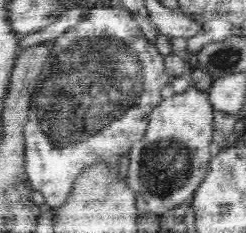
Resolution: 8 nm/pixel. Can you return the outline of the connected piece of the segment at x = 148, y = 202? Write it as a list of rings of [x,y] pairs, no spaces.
[[[191,82],[185,92],[162,99],[149,115],[144,138],[131,147],[126,179],[128,187],[136,193],[136,209],[141,215],[161,215],[177,208],[194,196],[208,174],[214,108],[207,92],[198,91],[194,86]]]

